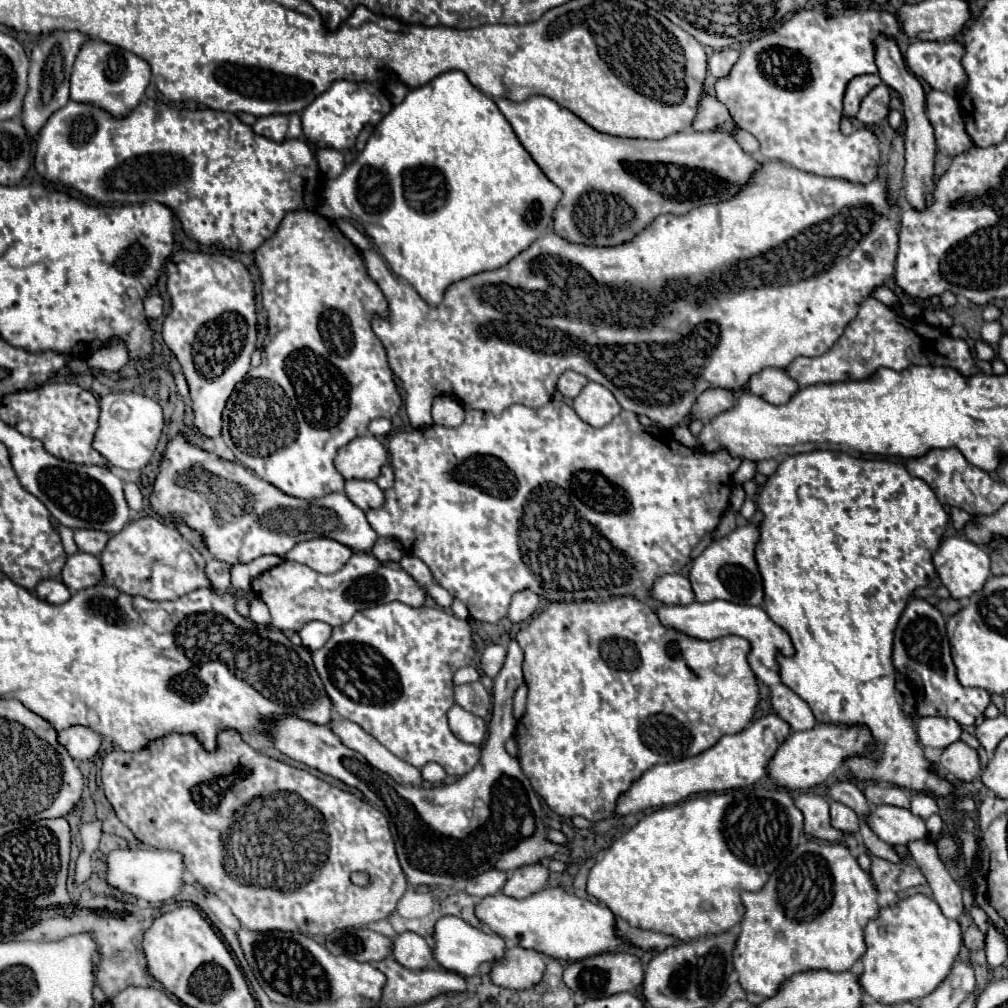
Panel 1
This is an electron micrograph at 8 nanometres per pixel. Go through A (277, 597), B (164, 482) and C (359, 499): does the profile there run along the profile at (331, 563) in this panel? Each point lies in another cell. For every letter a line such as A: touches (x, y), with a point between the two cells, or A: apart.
A: touches (315, 569)
B: touches (319, 537)
C: apart

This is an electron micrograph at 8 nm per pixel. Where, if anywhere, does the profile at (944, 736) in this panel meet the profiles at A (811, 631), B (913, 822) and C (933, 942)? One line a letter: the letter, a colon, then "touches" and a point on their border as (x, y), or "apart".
A: touches (916, 735)
B: apart
C: apart

